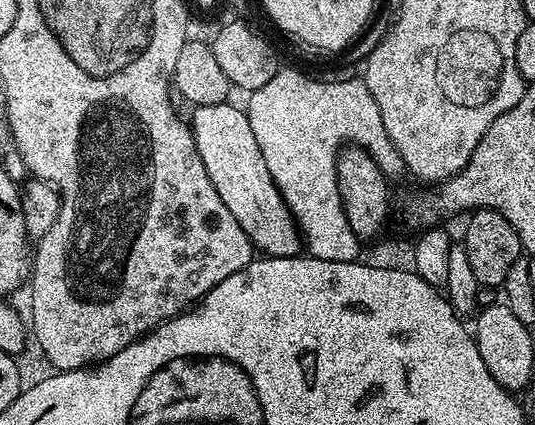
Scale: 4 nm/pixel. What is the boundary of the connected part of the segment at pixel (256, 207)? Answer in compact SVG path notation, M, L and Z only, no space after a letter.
M234 103L206 105L191 112L190 126L198 157L202 157L202 165L206 165L206 173L214 189L218 189L218 197L222 197L226 209L230 209L234 221L242 225L242 231L257 252L268 257L301 254L302 236L296 218L276 187L274 177L270 177L266 161L262 161L262 149L258 149L254 129L250 129L247 110L243 106L235 107Z

